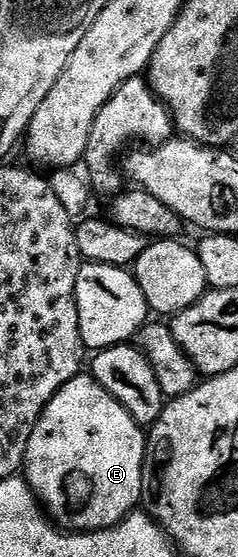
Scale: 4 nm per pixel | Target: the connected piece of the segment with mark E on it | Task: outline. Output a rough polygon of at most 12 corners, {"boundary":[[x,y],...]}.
{"boundary":[[76,375],[43,409],[23,478],[69,533],[143,499],[146,432]]}

